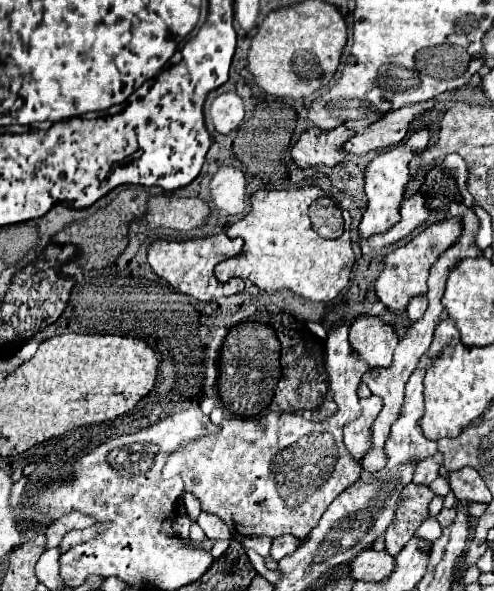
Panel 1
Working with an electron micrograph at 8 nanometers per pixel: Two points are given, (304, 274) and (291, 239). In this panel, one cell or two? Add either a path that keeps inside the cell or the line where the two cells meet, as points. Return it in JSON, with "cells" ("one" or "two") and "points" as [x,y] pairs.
{"cells":"one","points":[[302,257]]}

